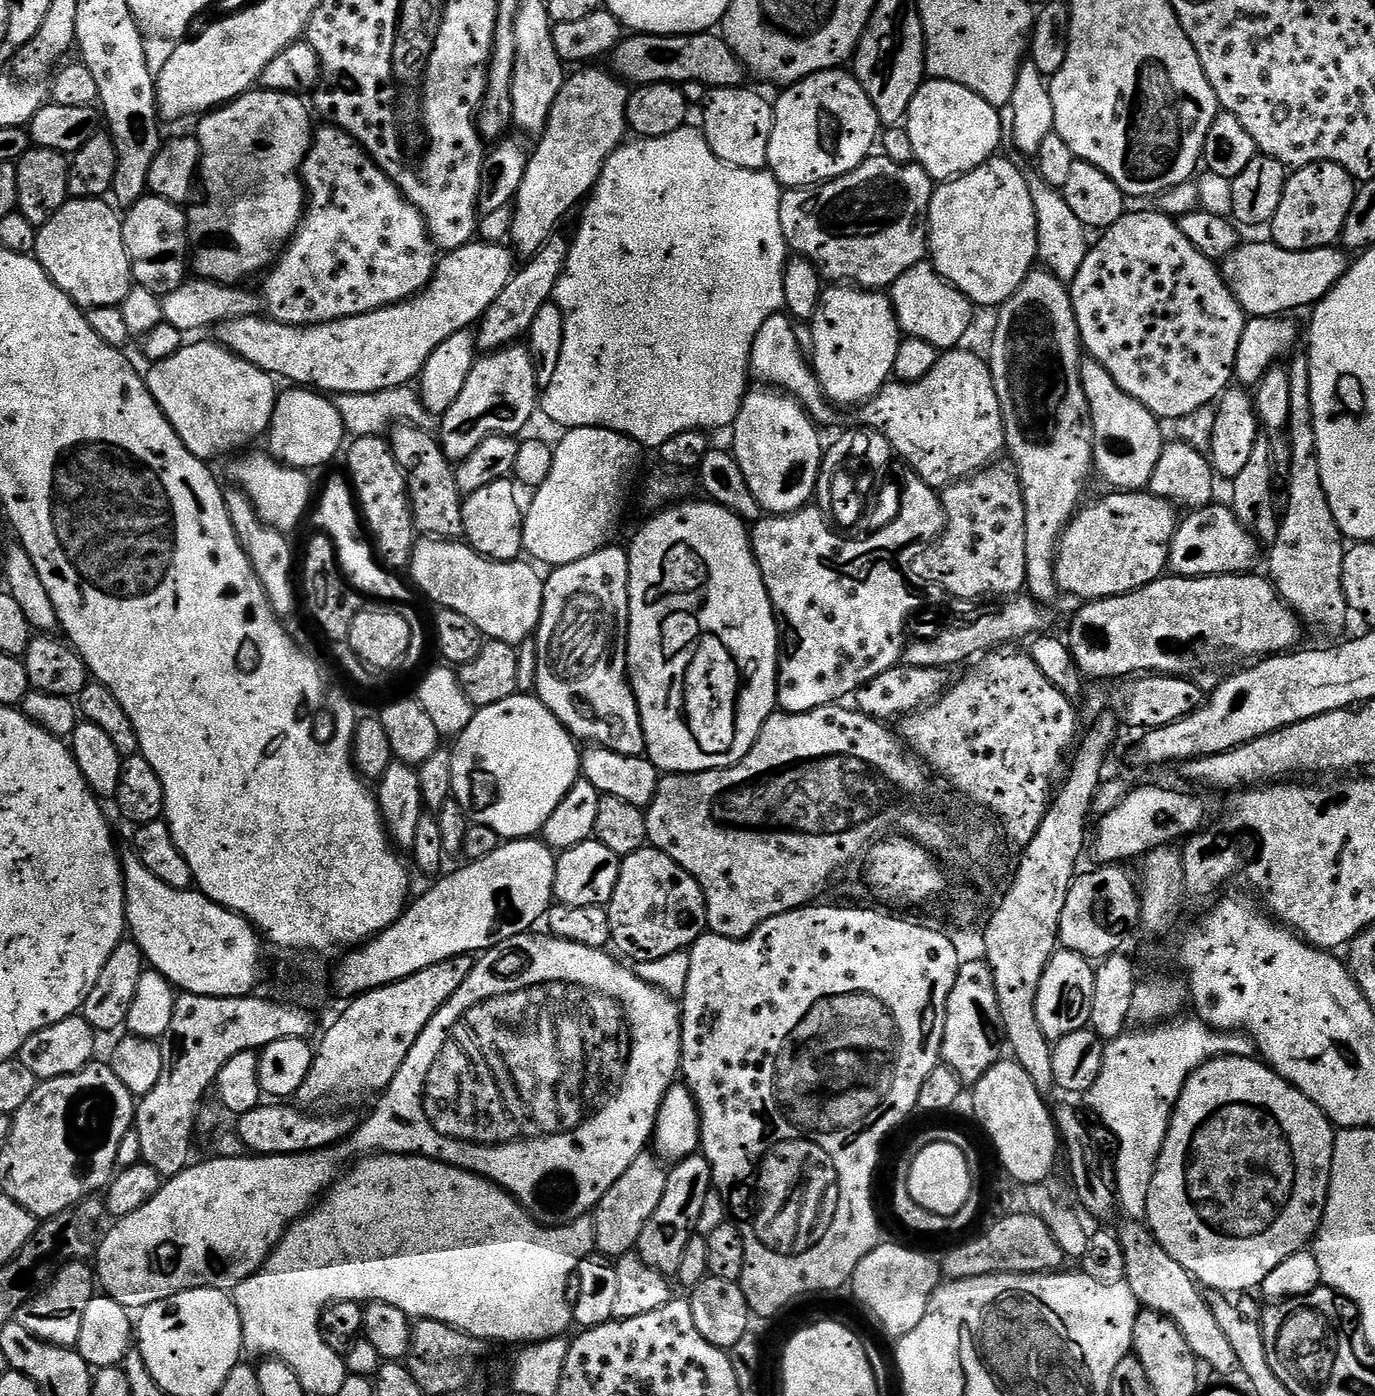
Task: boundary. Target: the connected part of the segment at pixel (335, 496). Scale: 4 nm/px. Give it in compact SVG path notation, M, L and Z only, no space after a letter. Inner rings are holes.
M332 476L325 482L324 493L321 494L320 501L318 501L319 496L315 501L314 511L310 516L310 524L312 520L313 526L316 527L315 531L331 540L336 548L336 560L340 564L340 570L344 573L345 580L357 592L365 597L377 596L380 599L377 601L380 602L406 599L408 592L404 589L403 582L396 577L399 575L393 574L389 569L383 567L377 553L374 551L373 545L369 543L366 536L366 541L364 541L364 536L360 533L362 520L358 515L358 504L354 499L354 492L350 487L349 481L345 477L344 480L340 476Z

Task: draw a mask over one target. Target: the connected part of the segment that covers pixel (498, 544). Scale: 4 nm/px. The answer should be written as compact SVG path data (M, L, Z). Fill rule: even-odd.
M511 479L495 480L463 497L463 539L487 560L519 560L524 552L524 512L516 491L517 485Z

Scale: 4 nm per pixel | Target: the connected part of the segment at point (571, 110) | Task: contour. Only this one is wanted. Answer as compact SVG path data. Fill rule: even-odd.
M600 66L573 71L565 79L544 131L535 141L536 148L534 144L531 149L512 208L510 244L517 257L534 255L554 235L560 219L591 193L610 154L625 143L629 85L611 71L596 67Z

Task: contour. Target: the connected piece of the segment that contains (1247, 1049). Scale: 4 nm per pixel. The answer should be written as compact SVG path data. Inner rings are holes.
M1198 1018L1173 1019L1163 1026L1128 1030L1104 1046L1102 1070L1086 1093L1092 1112L1116 1139L1115 1199L1125 1217L1143 1221L1148 1215L1148 1191L1172 1120L1172 1111L1188 1075L1215 1056L1252 1056L1254 1045L1246 1034L1218 1032Z

